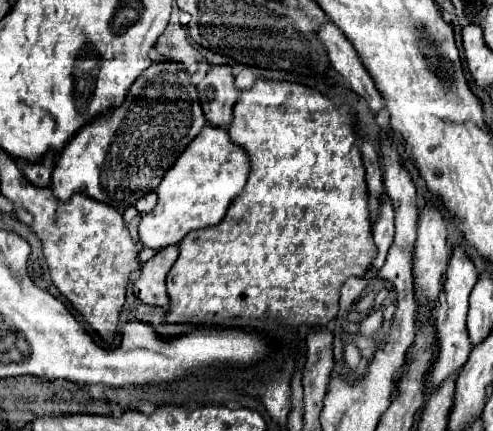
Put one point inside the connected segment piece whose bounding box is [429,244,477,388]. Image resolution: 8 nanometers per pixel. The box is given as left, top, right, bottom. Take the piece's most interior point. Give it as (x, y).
(450, 312)

